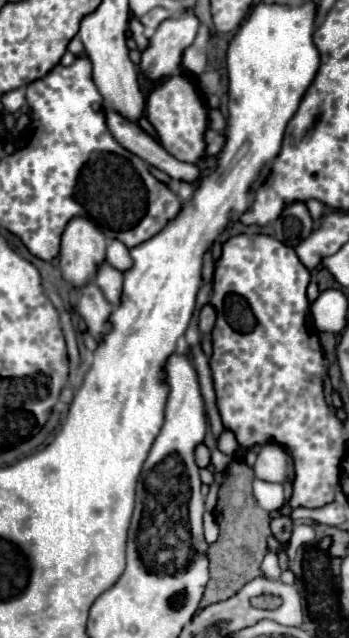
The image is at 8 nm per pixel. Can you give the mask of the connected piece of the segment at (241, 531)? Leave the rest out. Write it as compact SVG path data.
M232 460L228 470L224 472L218 506L214 510L214 516L218 520L216 524L220 528L220 536L218 536L218 542L214 542L208 550L210 582L206 586L206 600L202 596L200 608L206 608L210 604L216 604L220 600L234 596L246 582L260 576L260 562L268 552L266 538L272 532L270 532L270 514L262 510L252 496L252 480L254 480L252 468L238 466L238 460Z

